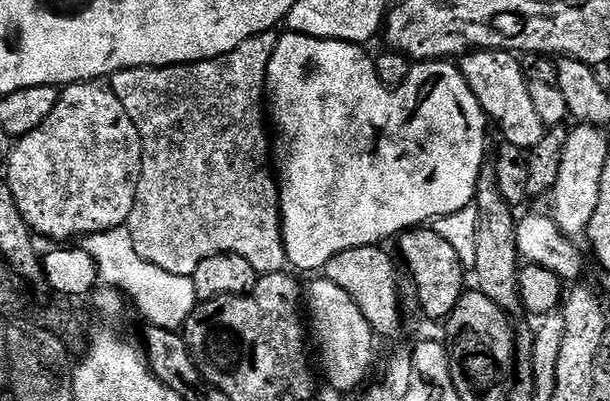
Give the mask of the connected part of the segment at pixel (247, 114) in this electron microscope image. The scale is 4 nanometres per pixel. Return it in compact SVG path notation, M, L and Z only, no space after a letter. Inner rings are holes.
M267 30L261 34L250 36L238 48L226 52L217 58L207 58L201 62L185 62L182 66L134 66L130 70L121 70L115 75L114 89L124 105L129 108L140 109L139 117L144 117L143 125L152 129L150 134L150 157L147 159L143 172L140 174L140 186L136 189L136 203L129 216L127 225L132 231L132 239L136 250L150 264L154 264L166 272L187 274L191 276L206 260L215 254L238 254L246 256L260 275L279 274L289 265L286 244L284 243L284 219L280 217L280 188L278 174L272 171L272 142L268 139L266 118L266 87L268 84L268 69L270 60L276 51L280 34L276 30Z

